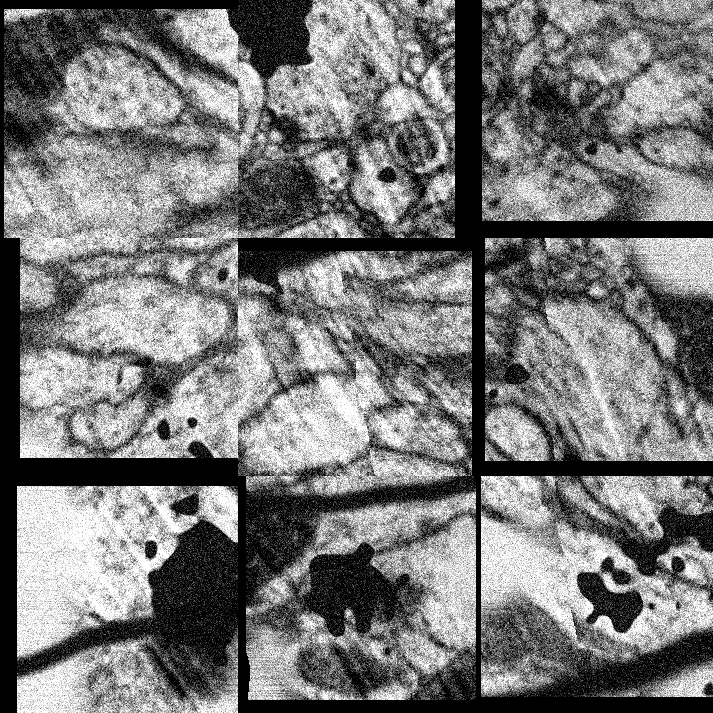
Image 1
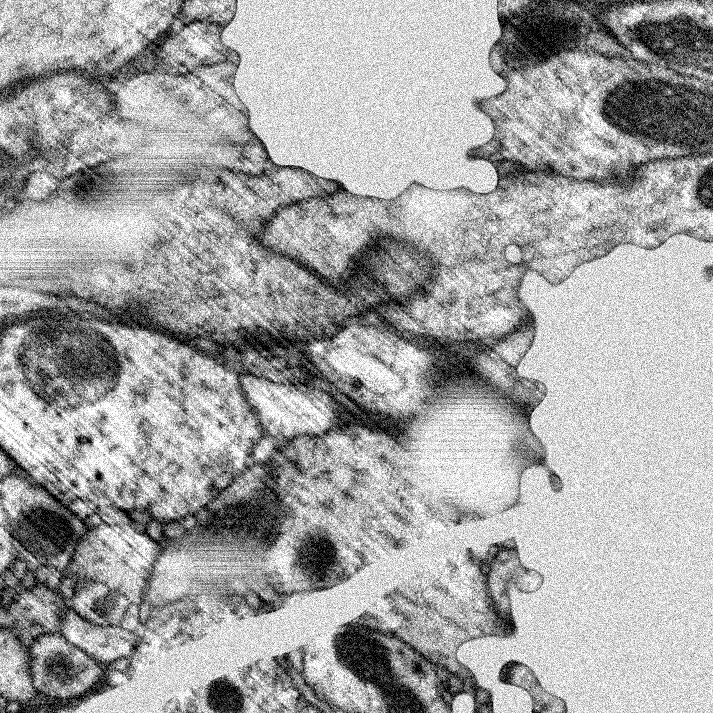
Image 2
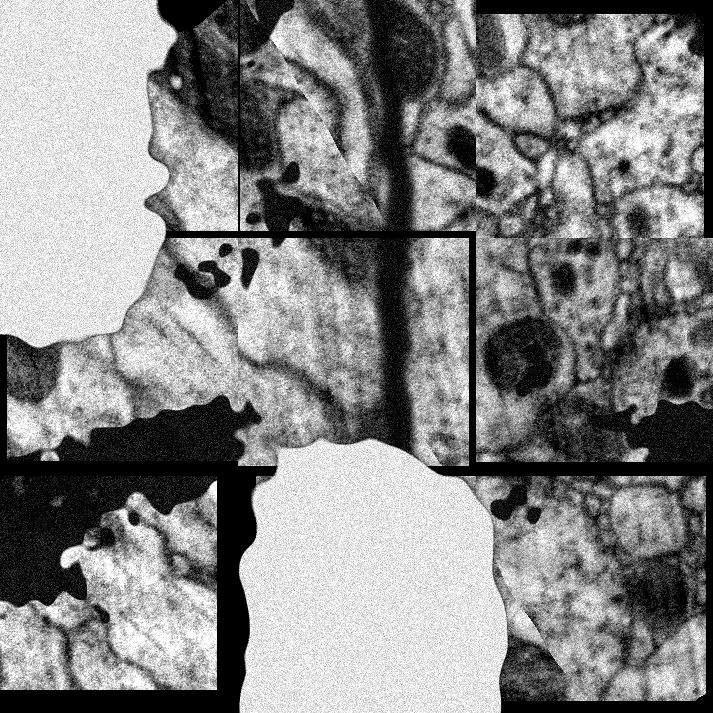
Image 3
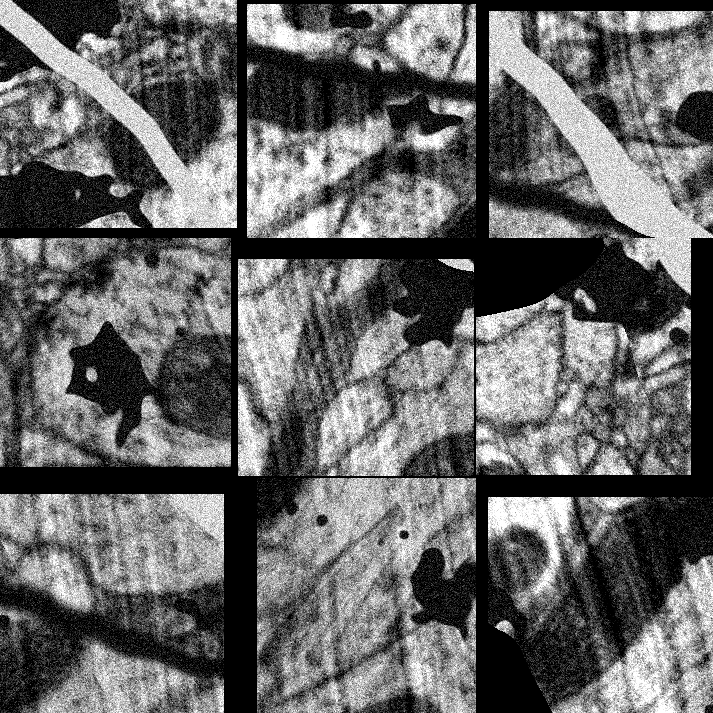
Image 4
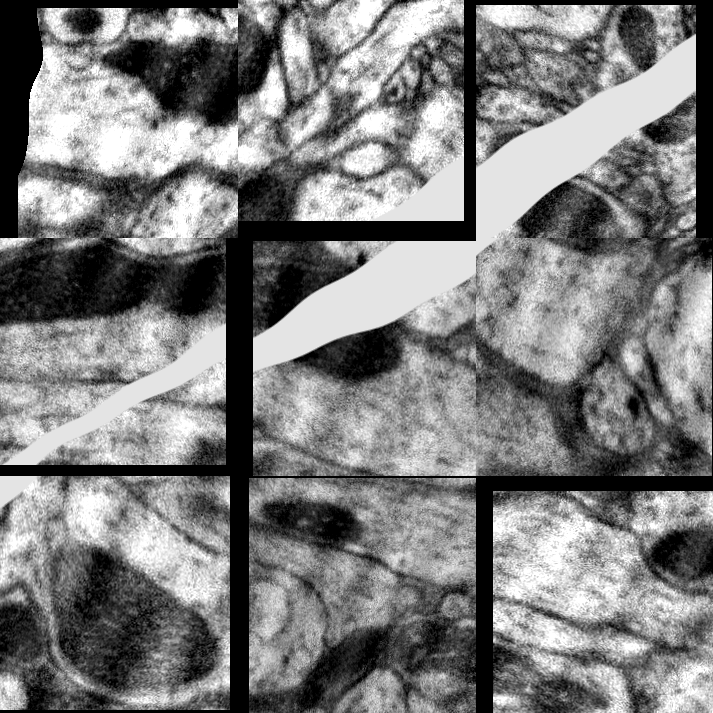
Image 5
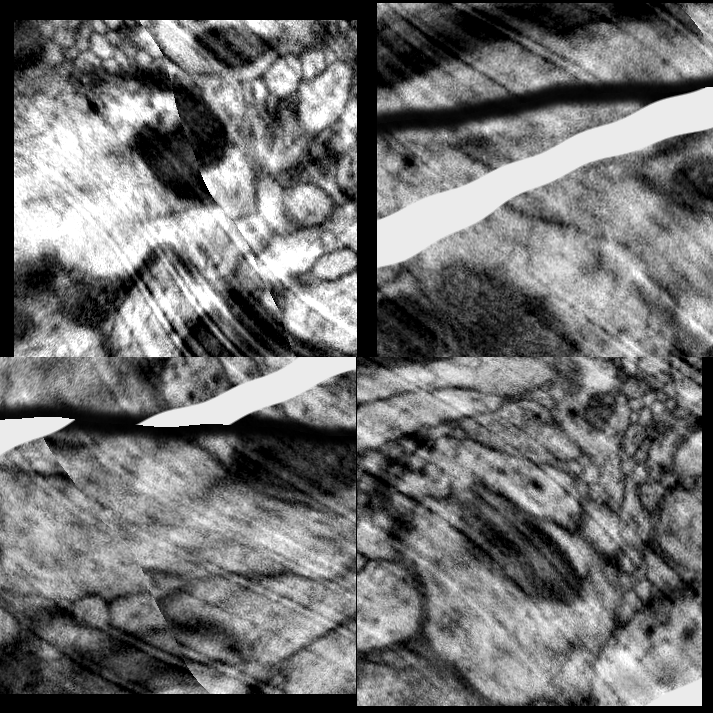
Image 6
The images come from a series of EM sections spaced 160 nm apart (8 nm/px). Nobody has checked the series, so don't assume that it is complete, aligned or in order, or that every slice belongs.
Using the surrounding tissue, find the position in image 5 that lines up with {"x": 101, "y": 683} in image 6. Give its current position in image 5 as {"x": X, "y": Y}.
{"x": 452, "y": 656}

